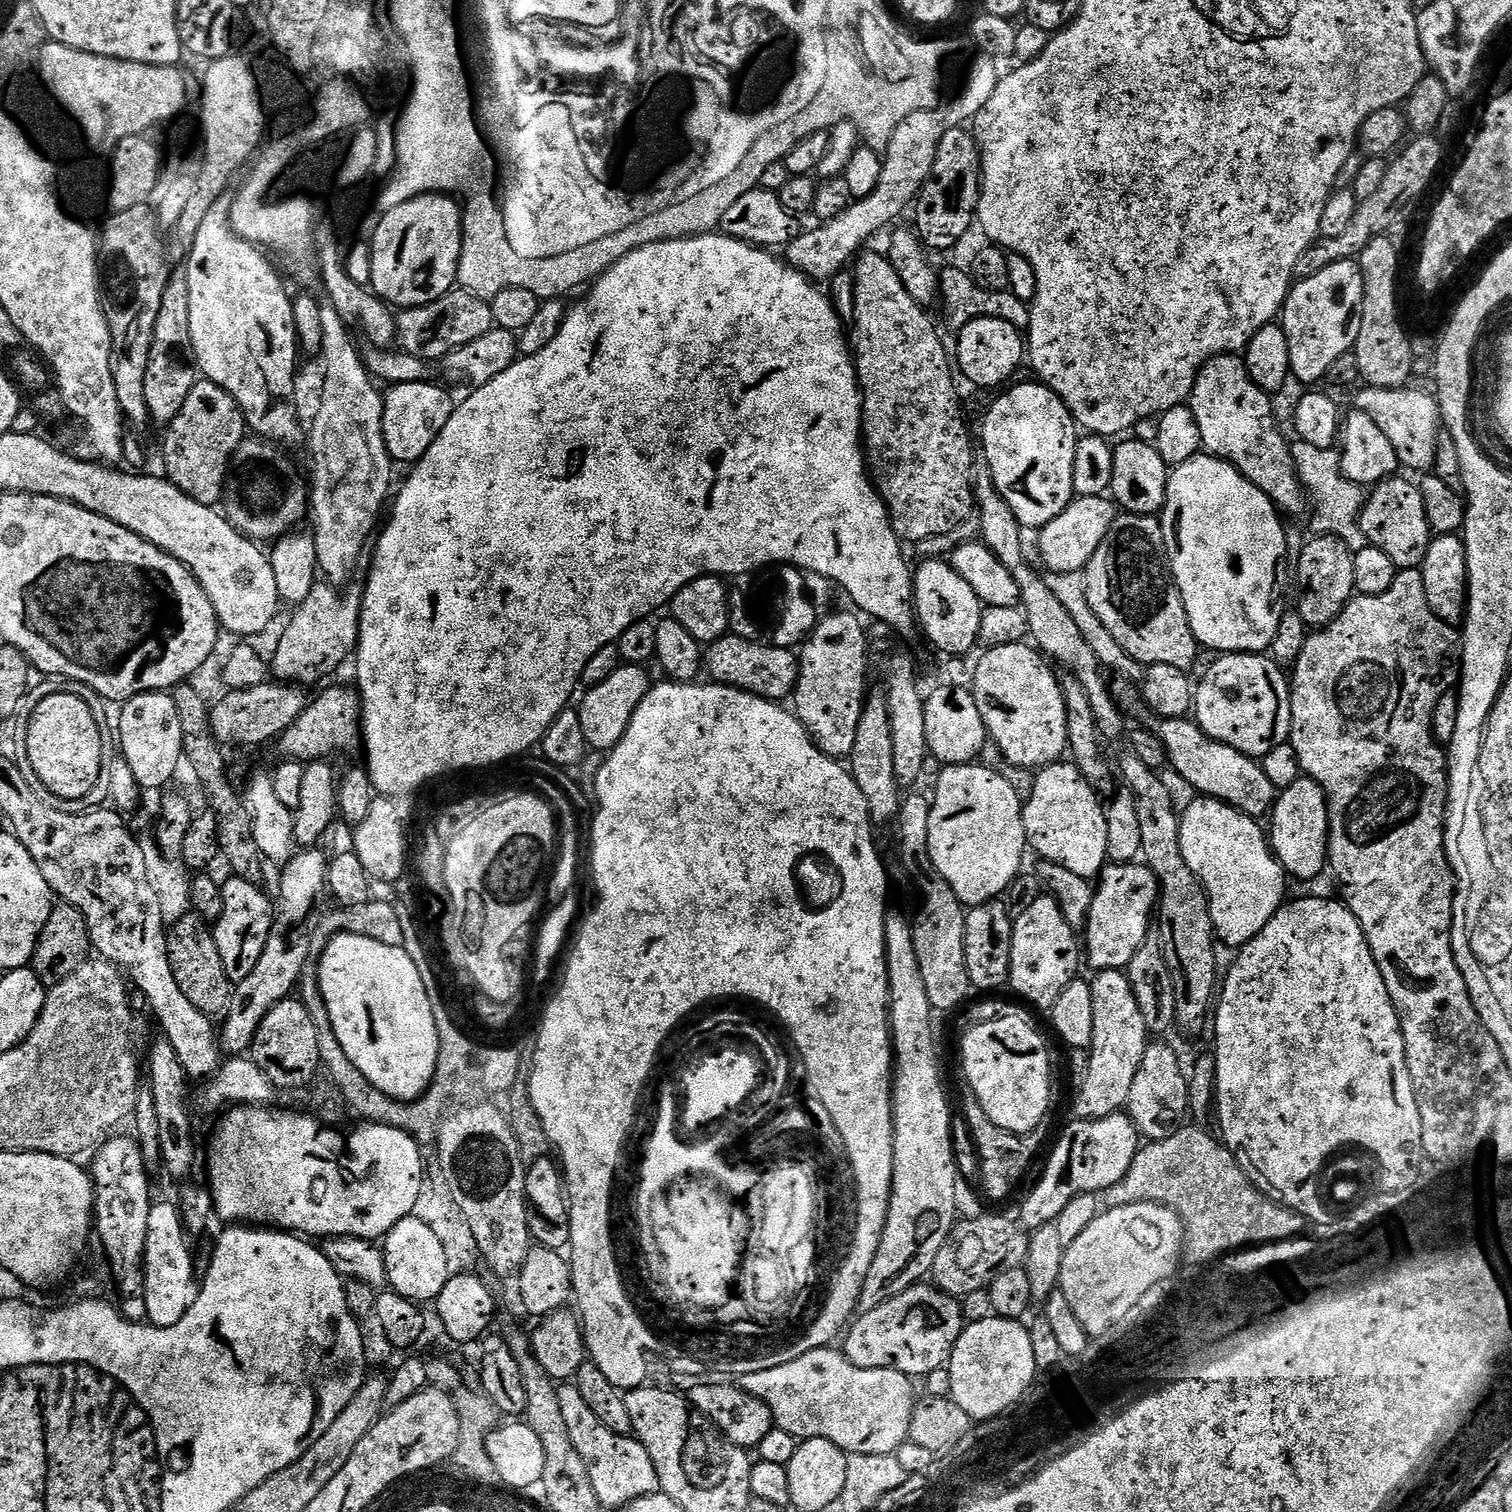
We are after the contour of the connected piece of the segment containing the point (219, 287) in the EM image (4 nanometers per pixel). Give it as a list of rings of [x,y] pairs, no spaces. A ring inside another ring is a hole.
[[[208,222],[197,230],[193,248],[186,253],[189,272],[190,342],[194,364],[203,379],[214,382],[238,402],[246,424],[257,437],[277,446],[296,444],[300,440],[300,424],[292,404],[284,400],[296,384],[298,343],[292,314],[293,297],[288,296],[276,268],[263,256],[259,247],[236,237],[223,223]],[[280,404],[280,412],[272,412]]]

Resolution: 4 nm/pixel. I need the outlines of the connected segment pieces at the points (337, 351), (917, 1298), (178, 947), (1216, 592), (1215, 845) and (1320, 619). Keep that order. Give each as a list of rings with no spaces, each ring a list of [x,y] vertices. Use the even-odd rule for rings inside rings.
[[[328,302],[320,312],[324,385],[320,388],[320,405],[312,420],[310,520],[316,523],[314,535],[319,571],[328,575],[325,576],[327,583],[344,586],[349,583],[347,580],[364,552],[364,543],[373,539],[381,523],[380,511],[392,484],[394,461],[388,455],[384,437],[381,389],[375,388],[377,385],[365,368],[361,353],[356,353],[355,346],[348,341],[349,329],[336,307]]]
[[[931,1283],[913,1284],[905,1292],[890,1298],[882,1306],[863,1313],[859,1317],[861,1320],[857,1319],[847,1329],[843,1337],[845,1340],[842,1351],[849,1362],[859,1368],[897,1368],[899,1372],[910,1378],[926,1377],[930,1374],[930,1370],[938,1370],[947,1365],[952,1358],[952,1351],[958,1338],[964,1333],[966,1319],[964,1320],[964,1312],[960,1309],[960,1304],[961,1301],[957,1297],[946,1295]]]
[[[195,914],[182,917],[170,928],[168,948],[174,978],[177,979],[183,994],[186,994],[186,998],[205,1015],[211,1018],[218,1017],[220,1011],[223,1013],[233,1003],[234,984],[228,979],[222,964],[222,954],[218,954],[216,937],[210,931],[210,924]]]
[[[1197,454],[1171,469],[1159,522],[1164,531],[1166,563],[1201,649],[1213,648],[1216,654],[1264,654],[1271,649],[1282,615],[1281,609],[1272,605],[1272,599],[1276,596],[1280,563],[1288,552],[1288,536],[1280,519],[1281,513],[1271,498],[1219,456]]]
[[[1196,798],[1196,801],[1189,806],[1188,809],[1183,809],[1180,816],[1180,845],[1182,846],[1182,858],[1186,858],[1186,866],[1190,866],[1190,870],[1200,879],[1204,885],[1204,891],[1208,893],[1208,909],[1212,915],[1212,930],[1215,939],[1221,945],[1229,944],[1233,950],[1239,949],[1241,946],[1248,944],[1254,937],[1261,932],[1270,922],[1270,918],[1274,918],[1274,914],[1285,903],[1284,897],[1284,880],[1286,881],[1286,873],[1281,866],[1280,861],[1276,859],[1271,847],[1269,837],[1259,828],[1257,821],[1253,817],[1246,815],[1245,812],[1238,808],[1232,807],[1231,804],[1225,804],[1223,800],[1213,800],[1211,798]]]
[[[1313,535],[1312,541],[1300,552],[1296,572],[1300,575],[1300,608],[1298,614],[1309,629],[1325,628],[1338,616],[1356,592],[1354,553],[1337,536]]]

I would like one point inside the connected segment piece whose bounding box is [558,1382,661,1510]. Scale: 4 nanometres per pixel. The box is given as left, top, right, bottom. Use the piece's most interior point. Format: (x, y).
(620, 1470)

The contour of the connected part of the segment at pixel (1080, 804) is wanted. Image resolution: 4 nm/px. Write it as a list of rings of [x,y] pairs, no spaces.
[[[1057,762],[1039,769],[1035,773],[1036,781],[1032,784],[1032,793],[1026,796],[1024,805],[1024,829],[1028,835],[1031,851],[1037,852],[1037,857],[1054,862],[1058,866],[1066,866],[1070,874],[1078,874],[1082,878],[1095,881],[1109,863],[1108,847],[1108,813],[1105,805],[1100,805],[1097,789],[1080,773],[1075,763]]]

